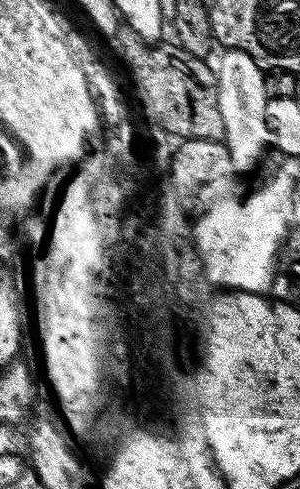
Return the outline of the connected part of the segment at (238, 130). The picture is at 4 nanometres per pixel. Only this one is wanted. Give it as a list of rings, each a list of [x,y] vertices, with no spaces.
[[[228,49],[224,50],[221,55],[219,69],[217,65],[215,74],[218,87],[218,110],[221,111],[223,123],[223,142],[230,153],[236,174],[243,175],[243,173],[251,172],[260,163],[265,153],[265,147],[268,148],[271,142],[271,132],[269,132],[267,121],[264,119],[269,90],[265,85],[264,70],[247,52],[240,49]]]

